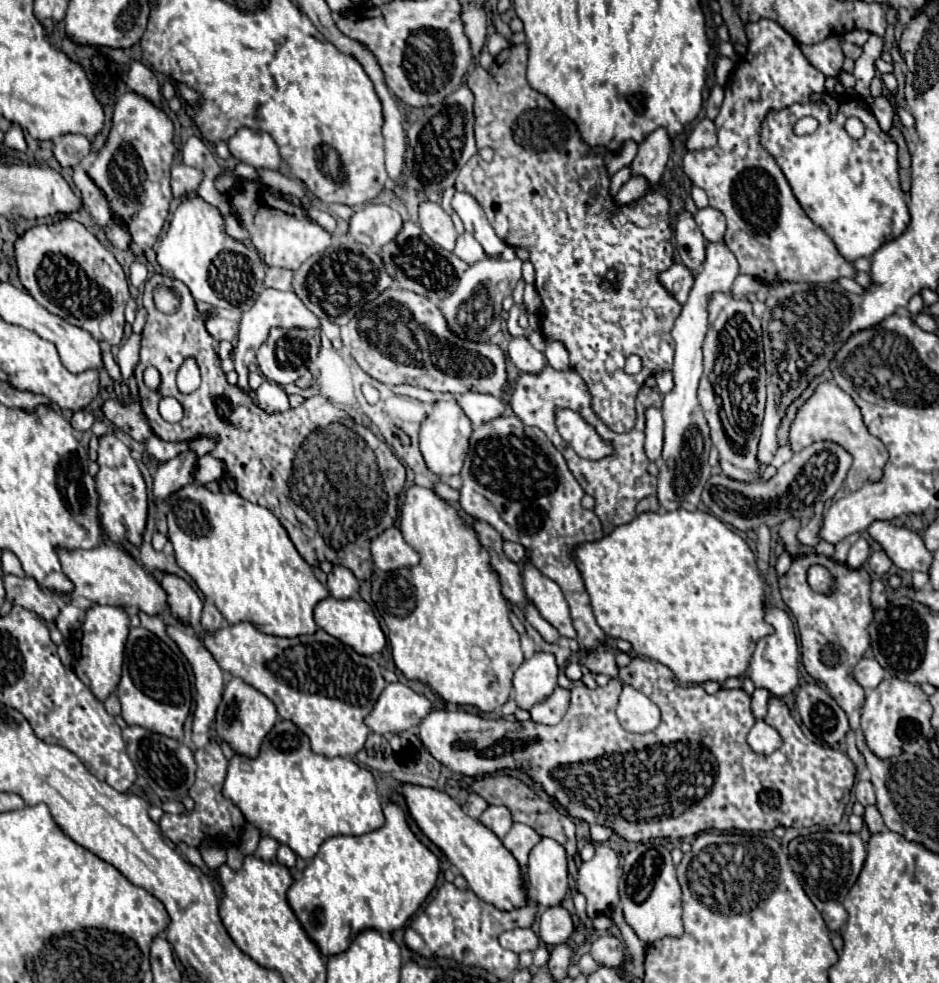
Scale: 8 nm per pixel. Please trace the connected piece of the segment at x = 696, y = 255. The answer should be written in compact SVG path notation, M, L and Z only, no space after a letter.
M688 211L678 215L676 227L674 227L674 237L676 237L676 247L678 247L682 263L690 271L698 271L698 267L702 265L704 253L706 253L706 239L704 239L700 227L696 225L694 217Z

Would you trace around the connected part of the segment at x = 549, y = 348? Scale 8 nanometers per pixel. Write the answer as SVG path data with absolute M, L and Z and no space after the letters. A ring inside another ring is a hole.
M546 341L546 351L544 351L546 359L548 359L548 365L556 371L566 371L570 369L570 363L568 363L568 351L566 347L562 347L562 343L558 341Z

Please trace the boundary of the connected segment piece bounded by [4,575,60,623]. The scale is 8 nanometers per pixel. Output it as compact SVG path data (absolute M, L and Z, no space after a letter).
M4 575L4 587L6 587L6 599L12 605L22 605L38 613L48 623L54 623L58 619L60 613L58 603L50 593L44 593L34 579Z

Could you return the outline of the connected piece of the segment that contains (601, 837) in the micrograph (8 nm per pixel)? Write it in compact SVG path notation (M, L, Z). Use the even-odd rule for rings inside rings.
M592 825L590 827L590 839L596 841L596 843L606 841L610 835L612 835L612 831L608 827L602 827L602 825Z

